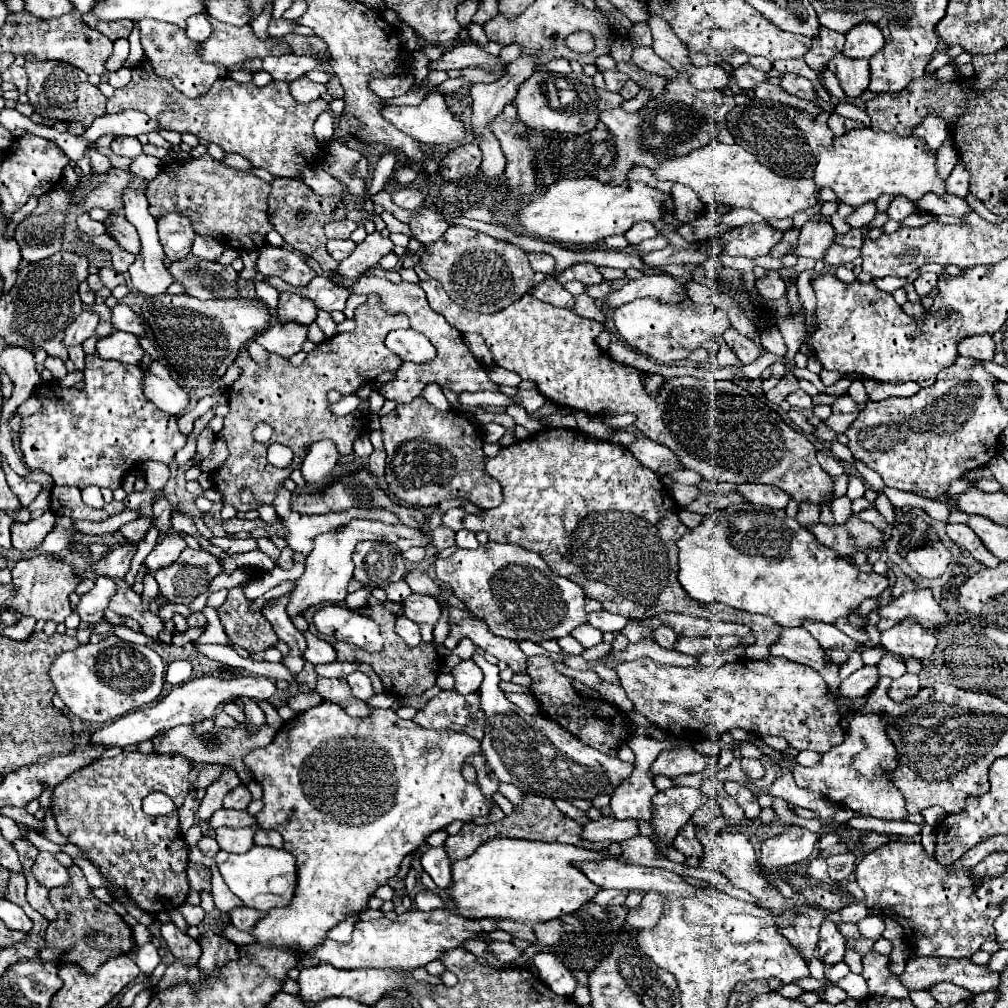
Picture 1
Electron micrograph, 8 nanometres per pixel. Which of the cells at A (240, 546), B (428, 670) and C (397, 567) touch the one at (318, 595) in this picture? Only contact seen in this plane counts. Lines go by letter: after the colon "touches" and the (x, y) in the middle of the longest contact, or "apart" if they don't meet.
A: apart
B: touches (317, 605)
C: touches (371, 540)

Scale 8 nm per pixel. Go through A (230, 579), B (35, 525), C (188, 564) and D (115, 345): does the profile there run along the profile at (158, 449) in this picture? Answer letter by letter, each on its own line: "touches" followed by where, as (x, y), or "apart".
A: apart
B: apart
C: apart
D: touches (115, 360)

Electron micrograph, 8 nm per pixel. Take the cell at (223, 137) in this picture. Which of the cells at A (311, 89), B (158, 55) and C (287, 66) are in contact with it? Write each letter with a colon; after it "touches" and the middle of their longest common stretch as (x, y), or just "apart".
A: touches (297, 100)
B: touches (175, 86)
C: touches (281, 80)

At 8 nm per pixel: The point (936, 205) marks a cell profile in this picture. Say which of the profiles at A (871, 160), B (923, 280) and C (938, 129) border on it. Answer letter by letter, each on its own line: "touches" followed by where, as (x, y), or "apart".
A: touches (929, 193)
B: apart
C: apart

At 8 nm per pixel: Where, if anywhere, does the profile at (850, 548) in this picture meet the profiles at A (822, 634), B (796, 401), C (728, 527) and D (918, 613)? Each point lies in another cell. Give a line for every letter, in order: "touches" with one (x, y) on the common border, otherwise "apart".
A: apart
B: apart
C: touches (824, 545)
D: apart

